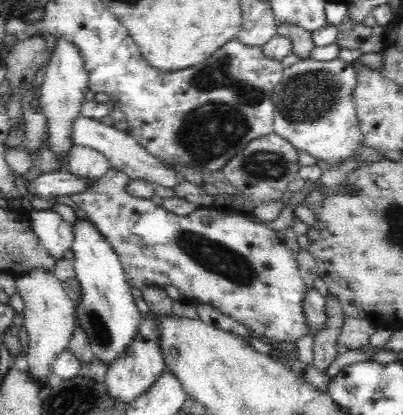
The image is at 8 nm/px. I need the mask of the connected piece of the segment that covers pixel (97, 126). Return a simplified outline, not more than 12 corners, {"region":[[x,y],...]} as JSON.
{"region":[[75,117],[74,146],[108,158],[130,179],[171,188],[181,180],[133,137],[101,120]]}

